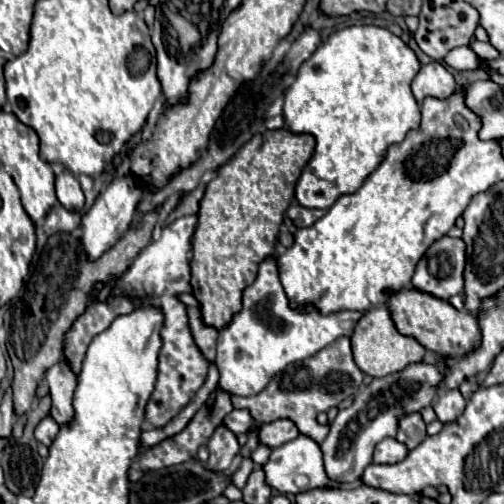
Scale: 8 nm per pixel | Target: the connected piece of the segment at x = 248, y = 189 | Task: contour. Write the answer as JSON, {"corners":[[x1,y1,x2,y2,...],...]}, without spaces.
{"corners":[[287,129,265,131,245,143,239,153,207,183,193,235,191,287,201,303,201,317,217,331,241,311,243,291,255,277,259,263,275,253,279,227,295,197,295,183,315,149,311,135,293,135]]}

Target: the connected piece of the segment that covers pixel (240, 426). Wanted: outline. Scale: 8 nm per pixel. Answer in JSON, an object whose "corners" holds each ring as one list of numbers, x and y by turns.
{"corners":[[233,409,225,419,223,419,223,425,233,431,233,433,245,433,251,425,253,425,253,419,249,415,249,411,245,409]]}

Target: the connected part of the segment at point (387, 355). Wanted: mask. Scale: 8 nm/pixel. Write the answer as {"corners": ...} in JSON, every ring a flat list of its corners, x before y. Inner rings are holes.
{"corners":[[375,307,363,313,351,335,351,347,357,367,371,377,385,377,389,373,397,373,405,369,409,363,421,361,425,355,425,347,415,337,407,337,397,331,391,319,391,311,387,307]]}

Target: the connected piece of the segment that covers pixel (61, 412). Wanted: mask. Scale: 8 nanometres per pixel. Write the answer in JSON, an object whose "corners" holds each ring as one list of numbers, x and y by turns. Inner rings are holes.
{"corners":[[59,361,47,371,45,377,47,377,47,383,49,383,49,395,51,395,51,401,53,401,51,403,51,417,59,425,63,425,73,415,71,399,73,399,77,375,71,371,67,361]]}

